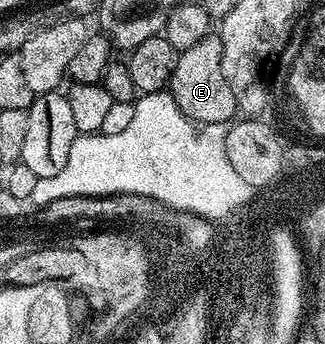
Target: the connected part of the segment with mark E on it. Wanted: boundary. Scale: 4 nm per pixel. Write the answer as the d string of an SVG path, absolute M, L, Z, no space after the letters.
M210 33L198 40L194 48L186 48L177 53L172 69L170 92L174 96L176 106L195 122L231 123L237 117L236 93L230 88L222 68L222 40L219 33Z

